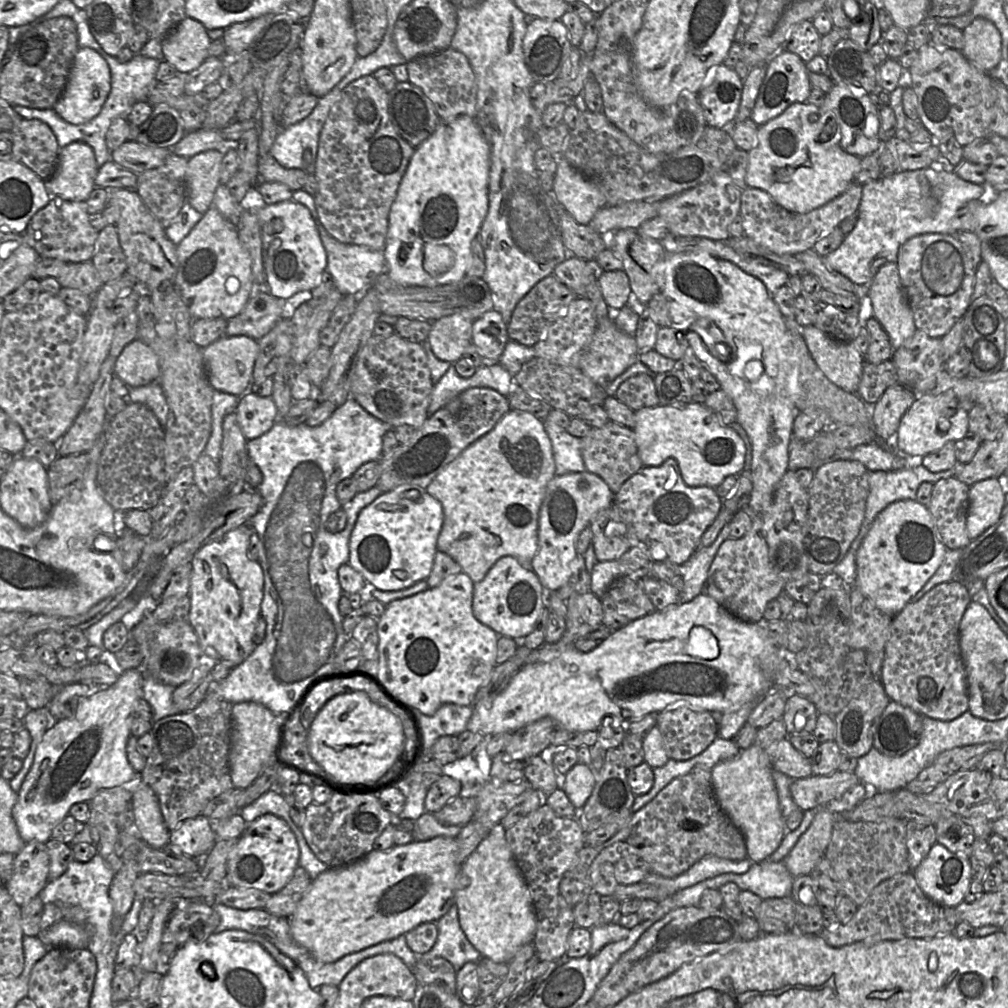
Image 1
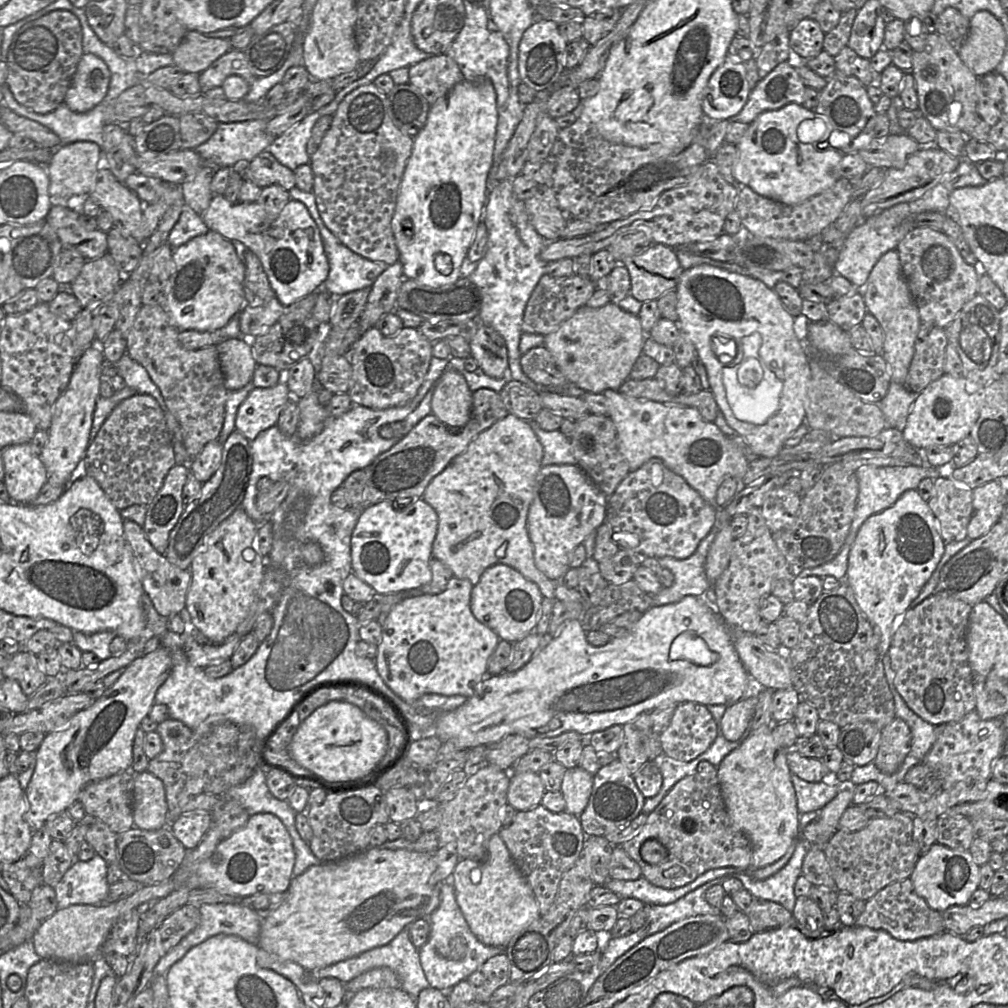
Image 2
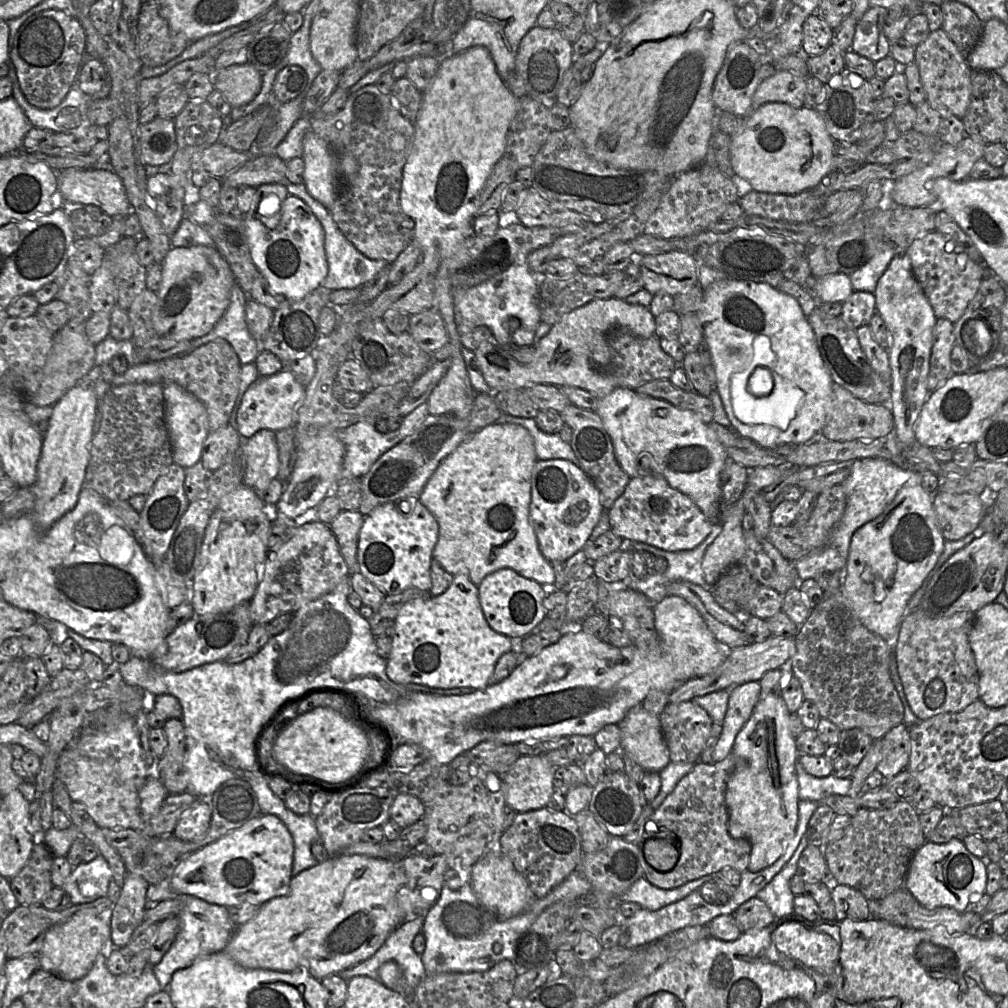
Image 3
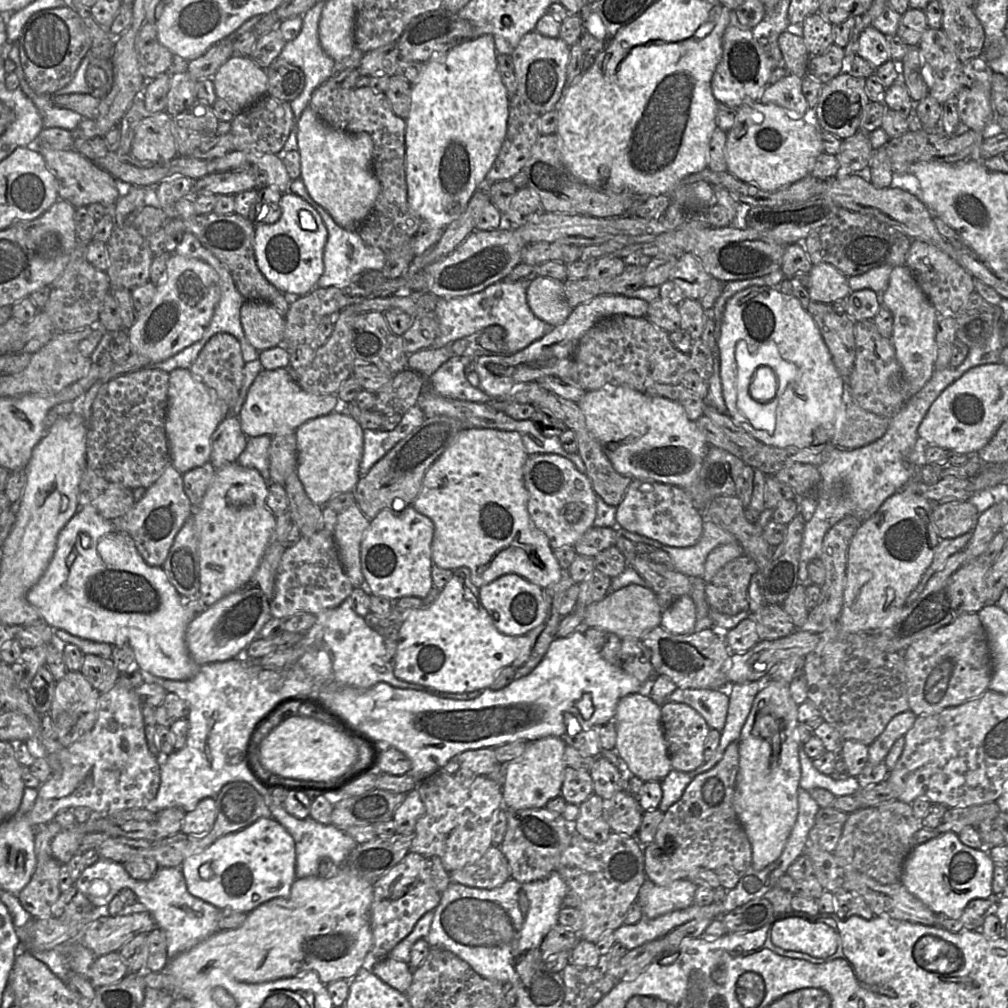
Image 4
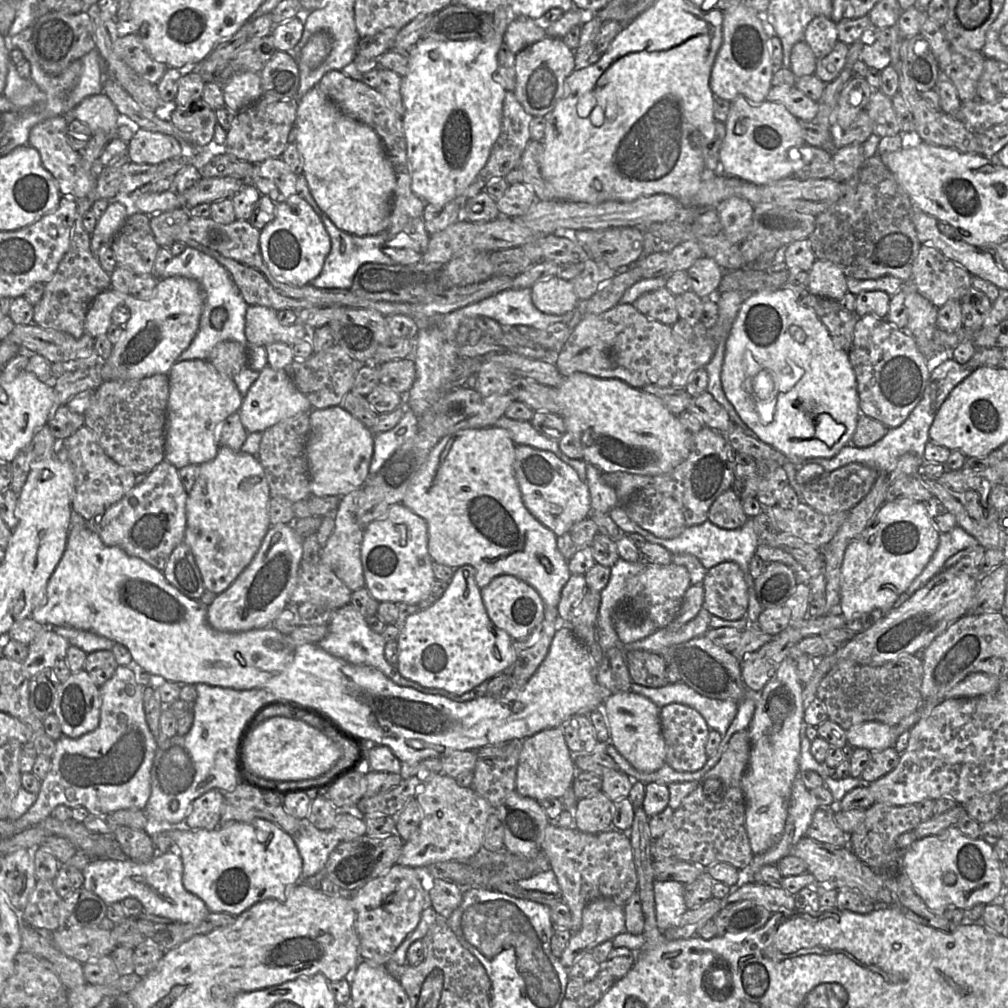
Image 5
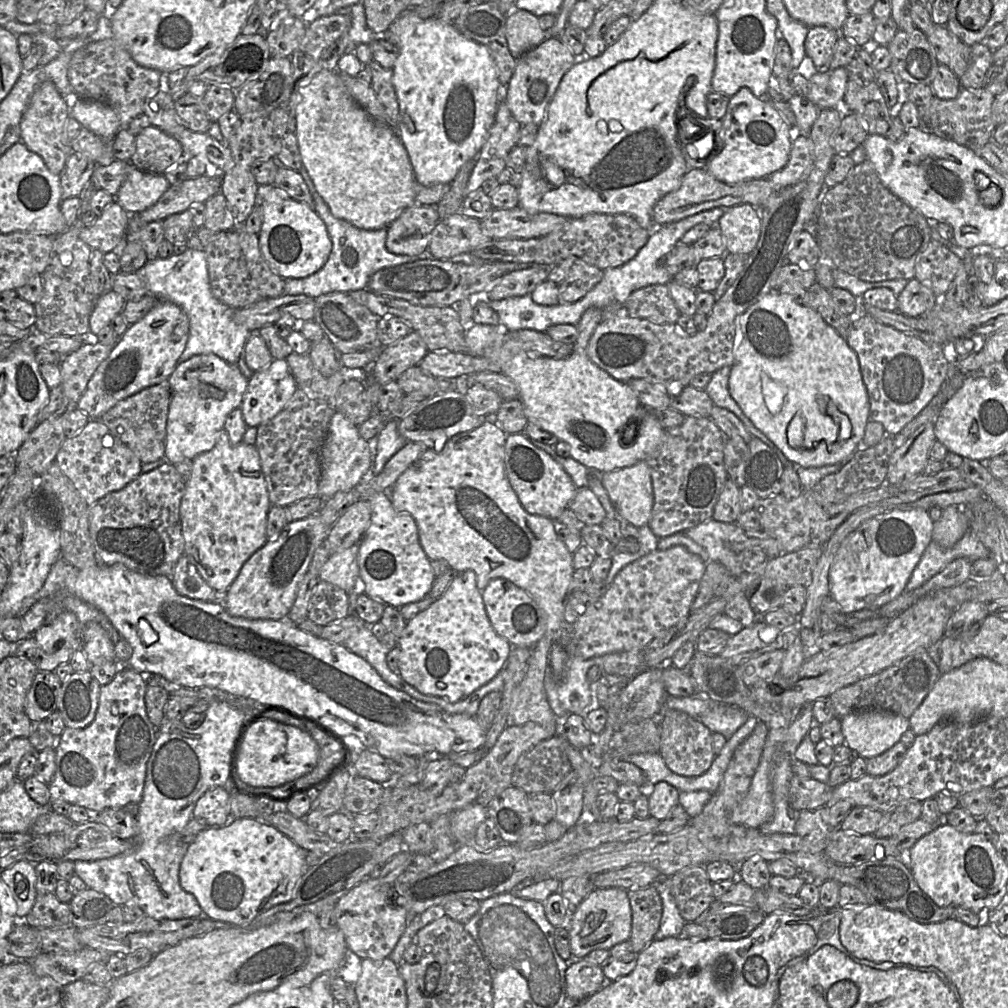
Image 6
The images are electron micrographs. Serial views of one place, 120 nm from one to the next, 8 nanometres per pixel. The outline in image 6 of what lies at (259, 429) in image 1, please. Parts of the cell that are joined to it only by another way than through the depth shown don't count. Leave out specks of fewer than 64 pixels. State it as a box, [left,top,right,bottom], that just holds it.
[241,359,298,427]

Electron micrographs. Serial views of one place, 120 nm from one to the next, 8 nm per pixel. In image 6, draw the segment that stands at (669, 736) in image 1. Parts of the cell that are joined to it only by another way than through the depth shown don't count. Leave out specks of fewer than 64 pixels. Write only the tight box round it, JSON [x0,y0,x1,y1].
[659,709,716,777]

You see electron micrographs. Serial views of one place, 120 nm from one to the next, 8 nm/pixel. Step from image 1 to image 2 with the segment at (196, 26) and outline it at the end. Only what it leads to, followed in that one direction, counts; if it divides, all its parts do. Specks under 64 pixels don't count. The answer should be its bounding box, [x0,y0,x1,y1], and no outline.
[172,30,231,74]

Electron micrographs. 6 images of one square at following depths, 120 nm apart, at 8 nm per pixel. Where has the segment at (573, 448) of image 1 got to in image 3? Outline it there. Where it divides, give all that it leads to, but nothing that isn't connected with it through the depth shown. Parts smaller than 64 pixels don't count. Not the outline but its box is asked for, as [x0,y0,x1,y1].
[499,414,579,465]

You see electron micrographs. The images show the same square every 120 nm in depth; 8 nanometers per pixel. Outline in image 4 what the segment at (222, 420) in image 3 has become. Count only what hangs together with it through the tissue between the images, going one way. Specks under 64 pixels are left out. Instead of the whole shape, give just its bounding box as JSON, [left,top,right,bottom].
[189,333,245,411]

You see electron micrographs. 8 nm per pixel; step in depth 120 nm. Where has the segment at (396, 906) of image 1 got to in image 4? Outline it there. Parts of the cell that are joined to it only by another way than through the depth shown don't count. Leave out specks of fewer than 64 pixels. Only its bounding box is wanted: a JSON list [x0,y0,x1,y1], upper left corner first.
[162,868,373,985]

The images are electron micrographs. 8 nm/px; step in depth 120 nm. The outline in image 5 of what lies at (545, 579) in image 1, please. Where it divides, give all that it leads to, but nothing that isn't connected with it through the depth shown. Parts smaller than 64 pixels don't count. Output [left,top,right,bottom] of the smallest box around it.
[514,445,591,537]

